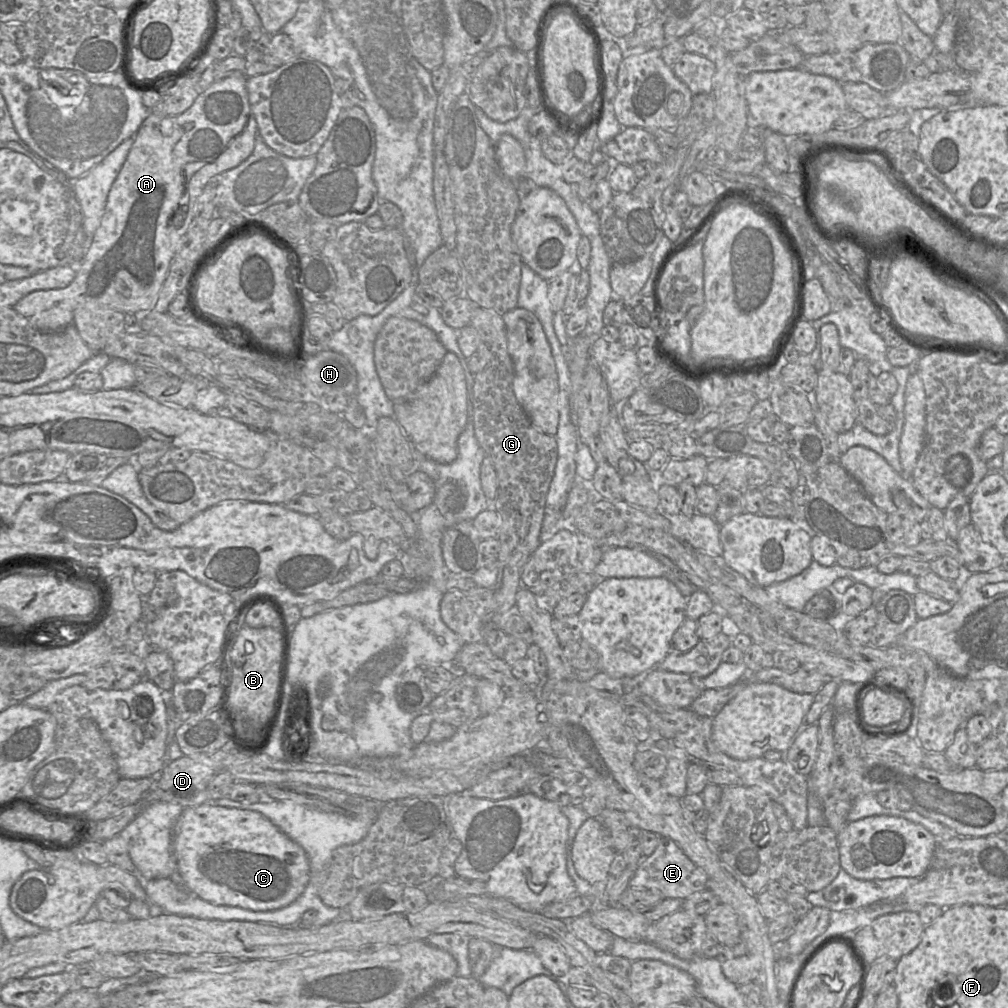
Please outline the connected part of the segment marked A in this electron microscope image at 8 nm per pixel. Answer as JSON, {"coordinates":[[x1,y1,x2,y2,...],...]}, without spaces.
{"coordinates":[[231,76,215,81,207,90,199,94,194,103,183,113,176,116,159,116,151,113,144,120,137,133,133,136,133,145,109,191,101,223,83,259,76,266,76,276,74,280,67,287,62,289,38,290,29,293,13,306,19,314,27,318,28,321,39,330,56,332,73,323,74,311,78,307,105,306,123,313,133,314,138,311,148,311,153,307,178,250,179,242,192,223,194,218,194,206,197,198,201,195,203,189,212,177,237,167,245,161,254,150,258,128,255,117,250,109,246,80,247,77,245,76]]}

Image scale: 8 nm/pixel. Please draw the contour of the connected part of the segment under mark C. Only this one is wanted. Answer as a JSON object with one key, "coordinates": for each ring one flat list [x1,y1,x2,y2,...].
{"coordinates":[[210,802,185,807,173,828,177,872,199,898,216,905,271,911,294,902,310,879,308,857,301,846,259,812,216,806]]}

